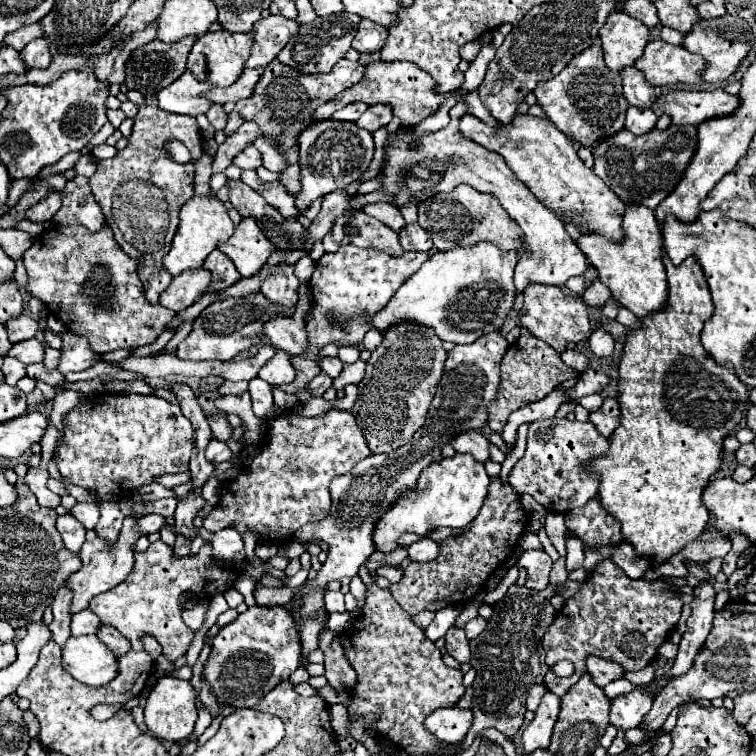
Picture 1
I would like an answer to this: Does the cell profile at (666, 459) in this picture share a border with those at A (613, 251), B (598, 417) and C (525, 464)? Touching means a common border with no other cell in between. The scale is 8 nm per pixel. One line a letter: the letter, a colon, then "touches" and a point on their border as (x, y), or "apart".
A: touches (666, 288)
B: touches (619, 417)
C: touches (595, 473)

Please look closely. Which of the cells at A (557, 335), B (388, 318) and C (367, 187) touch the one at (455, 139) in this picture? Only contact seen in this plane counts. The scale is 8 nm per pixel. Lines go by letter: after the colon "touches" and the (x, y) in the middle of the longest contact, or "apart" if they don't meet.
A: touches (539, 283)
B: touches (513, 275)
C: touches (383, 180)

